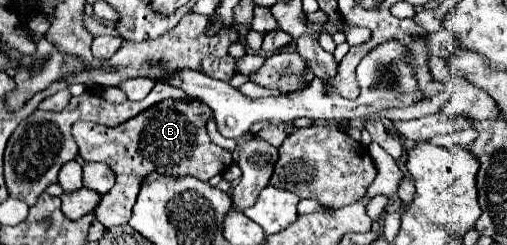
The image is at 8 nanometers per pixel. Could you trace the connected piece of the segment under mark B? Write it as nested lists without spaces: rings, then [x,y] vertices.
[[[164,99],[118,127],[104,127],[84,121],[74,123],[72,135],[80,147],[80,155],[84,157],[84,161],[102,161],[116,173],[116,185],[106,195],[102,195],[102,201],[94,211],[98,215],[98,221],[106,229],[126,225],[142,187],[142,179],[148,173],[156,171],[174,177],[190,175],[200,181],[208,181],[210,177],[222,175],[226,169],[230,169],[230,151],[214,145],[208,137],[206,123],[210,117],[210,107],[198,99]]]

